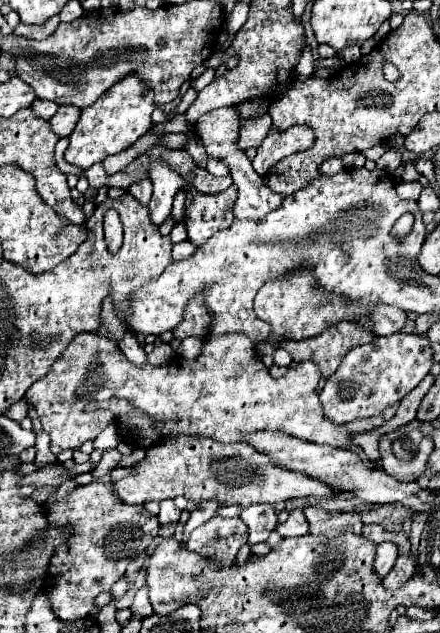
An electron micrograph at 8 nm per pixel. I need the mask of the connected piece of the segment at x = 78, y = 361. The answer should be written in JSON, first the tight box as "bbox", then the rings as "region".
{"bbox":[25,333,353,455],"region":[[[83,333],[83,337],[75,337],[75,341],[63,351],[63,357],[55,361],[51,371],[39,381],[35,381],[31,389],[27,389],[25,399],[37,409],[41,425],[51,437],[51,451],[55,455],[65,449],[79,449],[81,443],[95,439],[111,423],[111,413],[107,413],[105,409],[85,411],[85,405],[89,401],[103,401],[112,396],[129,399],[137,409],[143,409],[147,415],[155,417],[165,437],[205,435],[221,443],[237,443],[241,441],[243,435],[251,431],[269,429],[269,431],[285,431],[293,437],[299,437],[311,443],[323,443],[331,447],[351,447],[353,441],[347,427],[335,425],[323,415],[323,409],[317,397],[319,379],[321,379],[321,373],[315,361],[301,361],[297,363],[295,369],[289,369],[287,375],[273,379],[269,375],[269,369],[263,365],[261,357],[255,353],[253,341],[243,333],[225,333],[221,337],[209,335],[197,359],[173,357],[167,365],[159,365],[159,367],[153,367],[149,363],[143,367],[135,367],[105,337],[95,337],[95,333]]]}

